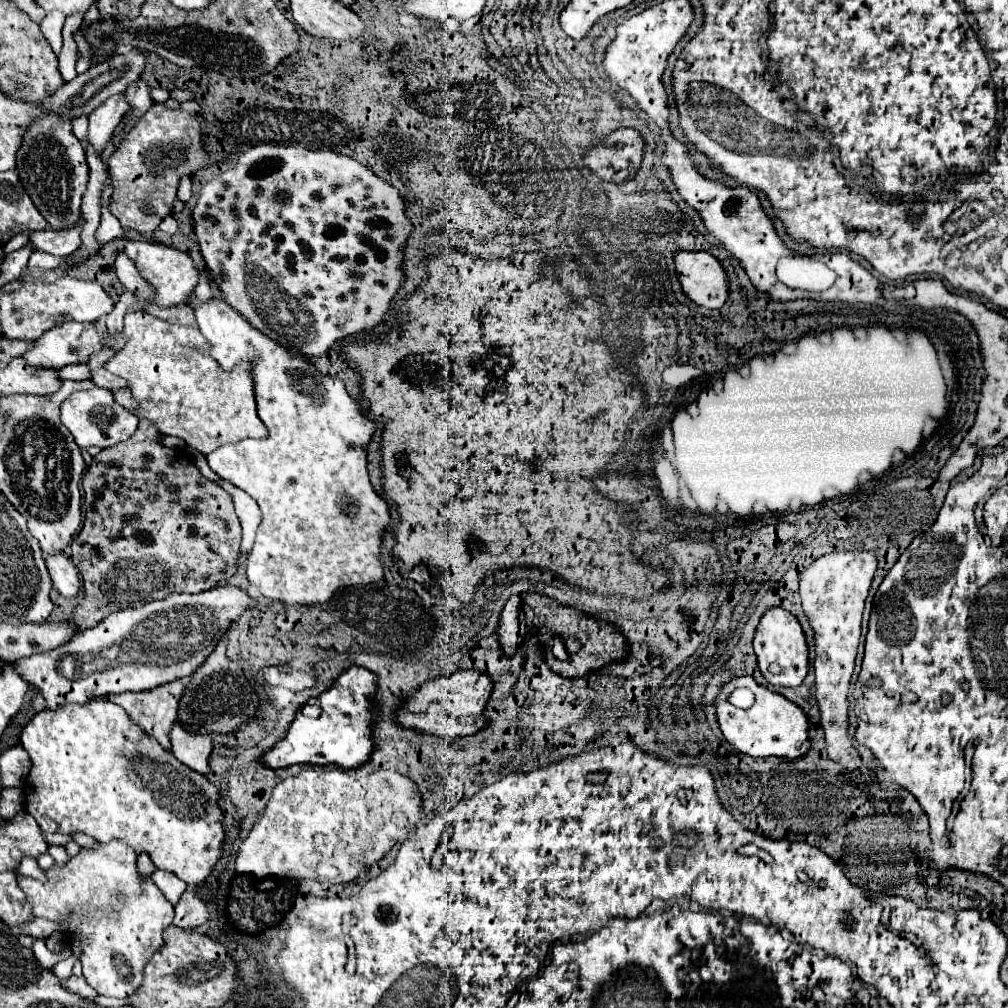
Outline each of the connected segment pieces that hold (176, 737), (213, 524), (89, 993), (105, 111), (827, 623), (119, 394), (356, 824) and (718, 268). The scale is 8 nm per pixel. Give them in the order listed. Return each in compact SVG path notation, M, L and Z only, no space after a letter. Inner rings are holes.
M176 722L172 726L170 740L172 740L172 752L182 764L186 764L188 768L192 768L200 774L210 772L208 758L212 754L212 740L208 736L190 734Z
M146 418L140 420L138 430L130 440L100 450L94 456L82 480L86 514L84 526L72 542L72 562L84 580L84 600L74 610L72 618L80 630L96 626L96 622L112 612L162 600L174 592L204 592L218 582L228 580L238 570L242 530L232 498L198 472L186 450L166 448L160 444L160 438L162 434L152 422Z
M70 976L68 980L64 980L62 982L64 986L68 986L68 990L70 992L74 992L74 994L78 994L78 996L82 996L82 998L96 998L98 996L98 992L92 988L92 986L88 986L88 982L84 980L84 976Z
M116 94L108 98L100 108L90 114L90 128L88 128L88 144L92 144L98 152L104 150L108 138L112 136L114 128L128 112L130 102L126 94Z
M854 550L826 554L814 560L800 574L802 608L816 632L816 700L820 704L820 722L826 732L828 758L850 772L860 768L860 754L848 736L848 690L854 672L864 602L874 580L874 572L876 556L868 550Z
M126 388L126 390L116 390L116 392L114 392L114 398L116 398L116 402L122 404L126 410L136 410L136 400L132 398L132 394L130 394L128 388Z
M302 770L298 776L290 776L274 788L266 810L238 852L234 864L236 872L254 874L258 880L278 876L280 879L314 878L332 884L354 882L416 826L422 812L420 804L422 798L418 786L398 772L380 770L358 780L346 770Z
M678 252L674 262L688 298L706 308L722 308L726 304L730 282L718 258L710 252Z

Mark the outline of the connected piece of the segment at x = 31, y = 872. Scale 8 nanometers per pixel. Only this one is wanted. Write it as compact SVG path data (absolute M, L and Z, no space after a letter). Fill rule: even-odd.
M22 860L22 864L18 866L18 870L16 872L20 872L20 874L24 874L24 876L32 876L32 878L36 878L36 880L40 880L40 882L46 882L48 878L46 878L46 872L38 866L38 862L36 860Z

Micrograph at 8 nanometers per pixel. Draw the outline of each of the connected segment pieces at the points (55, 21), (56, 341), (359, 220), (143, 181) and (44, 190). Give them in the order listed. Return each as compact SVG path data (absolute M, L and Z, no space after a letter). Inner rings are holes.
M48 12L46 18L44 18L42 24L40 24L44 36L48 38L48 42L52 44L54 53L57 55L60 54L62 50L62 34L60 34L60 32L62 32L64 20L66 20L64 14L60 14L60 12Z
M64 322L64 326L54 326L52 330L44 332L38 340L36 346L24 354L24 360L32 366L42 366L42 368L62 368L68 364L80 364L88 362L90 356L98 350L102 350L106 344L114 350L120 352L124 348L124 342L128 342L126 334L110 334L108 328L100 326L98 322Z
M276 144L254 146L248 152L240 154L234 168L218 174L216 178L212 178L202 186L202 194L192 212L192 218L194 218L194 234L200 244L200 252L214 278L214 284L220 290L218 298L228 306L232 306L232 310L242 314L256 330L260 330L262 334L266 334L268 338L272 338L274 342L278 342L280 346L284 346L294 354L322 356L332 348L334 342L376 328L378 324L384 322L390 310L390 300L406 280L404 248L414 230L410 218L406 216L406 202L398 194L398 190L392 188L392 184L378 178L376 174L372 174L372 170L368 170L364 164L360 164L350 156L334 154L328 150L326 152L308 150L298 146L276 146Z
M154 104L136 126L124 134L120 146L108 160L108 174L114 188L110 212L120 220L122 228L132 228L144 236L152 234L172 212L180 178L212 166L210 154L204 148L202 126L204 118L200 114Z
M44 116L30 126L22 148L18 150L16 170L20 170L20 182L52 230L66 230L82 218L80 202L88 184L88 164L84 148L72 134L72 124L68 118Z

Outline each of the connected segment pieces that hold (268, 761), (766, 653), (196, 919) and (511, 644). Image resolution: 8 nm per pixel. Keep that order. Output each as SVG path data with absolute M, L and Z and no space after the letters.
M352 666L348 672L342 672L334 686L318 698L310 698L308 704L318 704L322 716L312 720L304 714L298 714L292 722L284 740L280 740L270 752L264 754L264 764L272 768L284 768L292 764L336 764L342 768L360 768L370 760L374 750L374 694L376 694L376 674L366 668Z
M770 608L756 630L754 636L754 652L758 656L758 668L762 676L776 686L786 686L786 688L796 688L804 682L808 676L808 644L804 630L794 614L782 608Z
M186 890L174 910L174 926L178 928L200 928L210 918L208 906L198 898L196 890Z
M512 596L502 610L502 616L500 616L500 626L498 626L496 634L498 634L498 642L500 642L506 656L514 656L520 642L522 642L522 638L518 634L520 602L522 602L520 596Z

